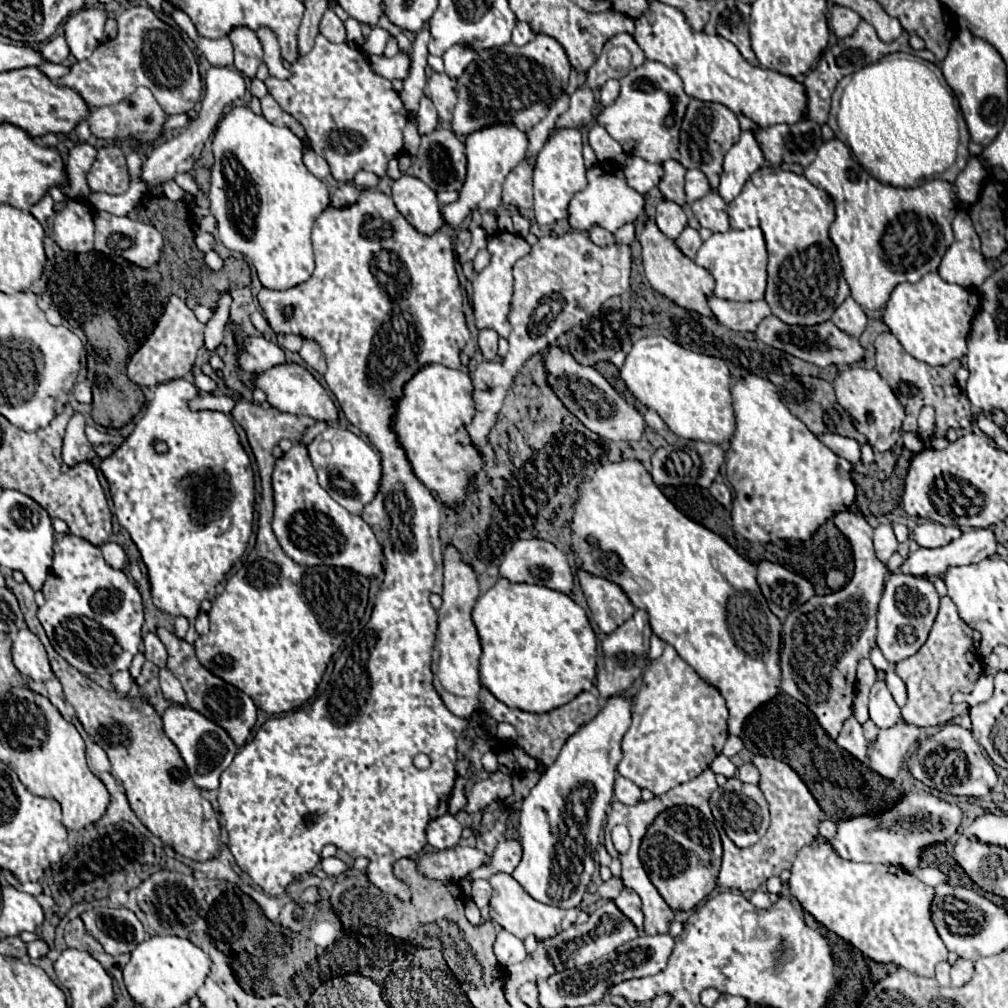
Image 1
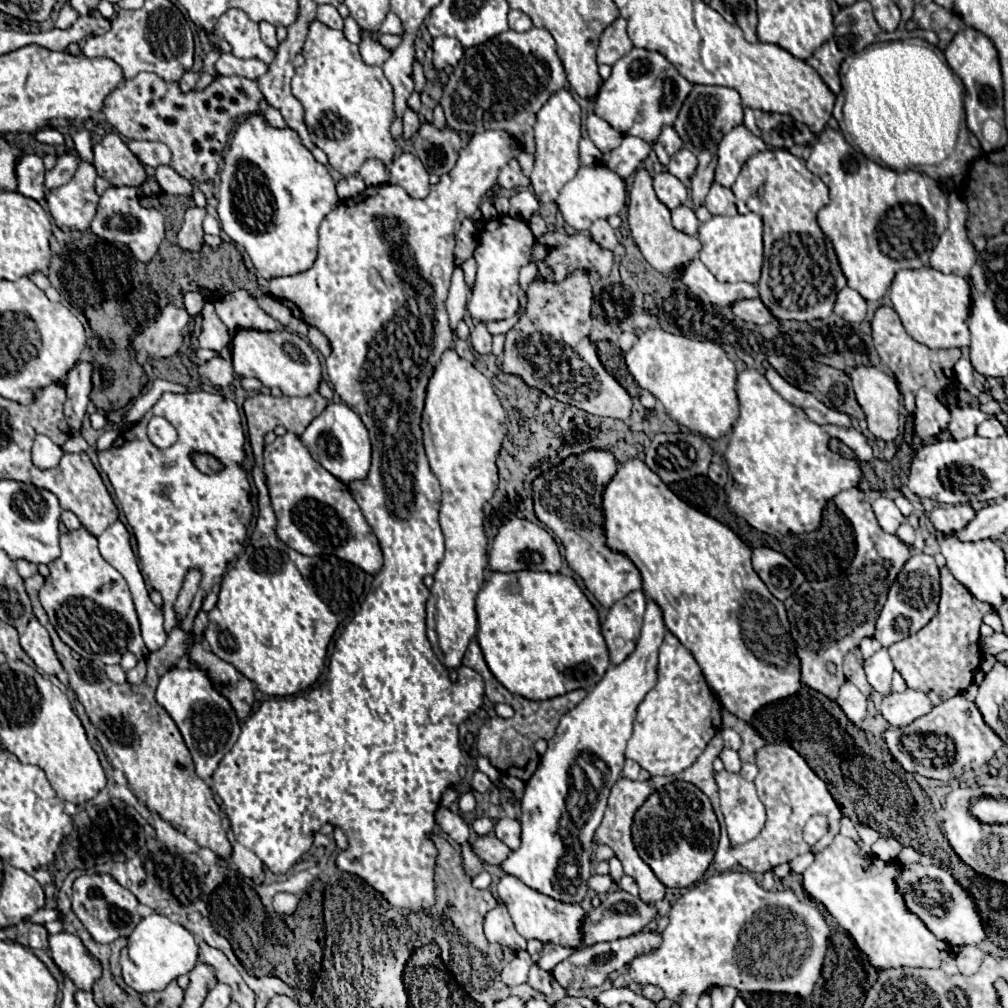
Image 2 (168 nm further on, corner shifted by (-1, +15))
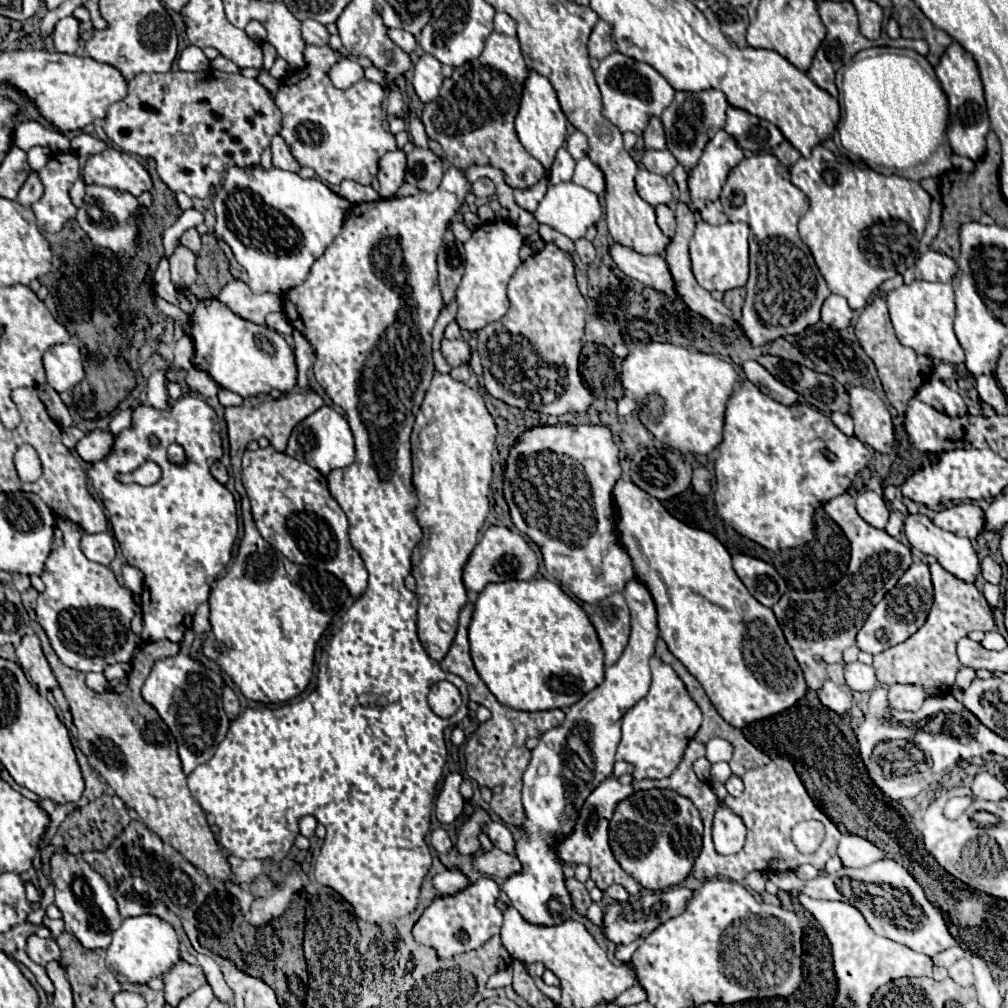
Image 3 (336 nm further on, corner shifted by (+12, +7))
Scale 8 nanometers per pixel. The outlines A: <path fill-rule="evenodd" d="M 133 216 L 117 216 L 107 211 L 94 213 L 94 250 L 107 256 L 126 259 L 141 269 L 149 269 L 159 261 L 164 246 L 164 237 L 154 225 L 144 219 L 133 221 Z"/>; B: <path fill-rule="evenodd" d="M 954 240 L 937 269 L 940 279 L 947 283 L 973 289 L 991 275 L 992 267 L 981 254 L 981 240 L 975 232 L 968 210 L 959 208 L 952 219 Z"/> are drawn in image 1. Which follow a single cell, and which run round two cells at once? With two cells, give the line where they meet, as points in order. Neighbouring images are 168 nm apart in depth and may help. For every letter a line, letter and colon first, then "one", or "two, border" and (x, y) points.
A: one
B: one

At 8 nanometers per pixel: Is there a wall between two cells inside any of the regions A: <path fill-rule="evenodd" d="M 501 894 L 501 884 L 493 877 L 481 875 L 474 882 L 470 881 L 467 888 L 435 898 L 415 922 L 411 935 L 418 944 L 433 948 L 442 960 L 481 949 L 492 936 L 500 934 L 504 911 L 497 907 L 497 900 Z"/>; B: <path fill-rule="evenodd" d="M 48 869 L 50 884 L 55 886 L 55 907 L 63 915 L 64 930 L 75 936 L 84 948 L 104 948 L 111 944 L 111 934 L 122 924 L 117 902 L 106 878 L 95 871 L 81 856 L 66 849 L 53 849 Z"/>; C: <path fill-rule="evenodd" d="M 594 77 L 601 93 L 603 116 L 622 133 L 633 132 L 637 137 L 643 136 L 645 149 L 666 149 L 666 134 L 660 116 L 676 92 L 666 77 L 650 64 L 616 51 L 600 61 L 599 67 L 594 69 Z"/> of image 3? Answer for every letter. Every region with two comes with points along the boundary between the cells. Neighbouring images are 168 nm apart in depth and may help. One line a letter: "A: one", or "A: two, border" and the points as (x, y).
A: one
B: one
C: two, border (659, 117), (653, 115), (648, 120), (642, 135)

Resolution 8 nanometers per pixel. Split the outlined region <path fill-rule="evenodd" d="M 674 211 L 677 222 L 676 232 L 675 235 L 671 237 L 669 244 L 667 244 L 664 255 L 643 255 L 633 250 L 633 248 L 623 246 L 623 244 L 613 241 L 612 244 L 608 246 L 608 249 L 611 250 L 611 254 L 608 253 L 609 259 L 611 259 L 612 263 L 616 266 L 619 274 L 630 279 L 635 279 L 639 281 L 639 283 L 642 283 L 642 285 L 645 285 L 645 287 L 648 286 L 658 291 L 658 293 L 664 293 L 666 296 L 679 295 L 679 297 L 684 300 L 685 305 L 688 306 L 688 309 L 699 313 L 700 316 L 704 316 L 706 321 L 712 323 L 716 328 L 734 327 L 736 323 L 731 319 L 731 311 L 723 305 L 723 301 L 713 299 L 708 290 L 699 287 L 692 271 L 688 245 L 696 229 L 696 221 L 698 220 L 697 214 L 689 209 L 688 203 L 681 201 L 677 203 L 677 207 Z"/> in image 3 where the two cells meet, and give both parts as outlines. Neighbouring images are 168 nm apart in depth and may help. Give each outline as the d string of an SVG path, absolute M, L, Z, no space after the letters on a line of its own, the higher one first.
M681 201L677 203L677 207L674 211L677 222L676 232L675 235L671 237L669 244L667 244L667 248L664 250L664 257L667 261L669 272L671 272L671 276L673 276L673 280L675 281L677 295L684 300L688 309L695 311L695 313L699 313L700 316L704 316L706 321L712 323L716 328L734 327L736 323L731 319L731 311L723 305L723 301L721 302L713 299L708 290L699 287L692 271L692 262L690 260L688 245L696 229L696 221L698 220L697 214L689 209L688 203L683 203Z
M613 241L608 249L611 250L611 254L608 253L609 259L619 274L635 279L645 287L648 286L666 296L677 294L675 281L664 255L643 255L616 241Z

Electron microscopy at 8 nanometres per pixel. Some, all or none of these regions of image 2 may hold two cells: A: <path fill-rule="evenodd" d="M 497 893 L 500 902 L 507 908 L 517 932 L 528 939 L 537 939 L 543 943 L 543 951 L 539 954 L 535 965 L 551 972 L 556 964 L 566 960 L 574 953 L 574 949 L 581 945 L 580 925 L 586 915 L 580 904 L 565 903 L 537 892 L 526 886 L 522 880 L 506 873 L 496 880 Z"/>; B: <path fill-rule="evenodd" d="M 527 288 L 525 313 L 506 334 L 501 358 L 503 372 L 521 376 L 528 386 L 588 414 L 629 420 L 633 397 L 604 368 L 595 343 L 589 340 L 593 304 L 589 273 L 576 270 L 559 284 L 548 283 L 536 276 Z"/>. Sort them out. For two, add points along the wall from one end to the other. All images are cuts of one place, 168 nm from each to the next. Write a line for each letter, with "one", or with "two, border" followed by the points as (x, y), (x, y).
A: two, border (544, 944), (546, 942), (553, 942), (575, 948)
B: one

